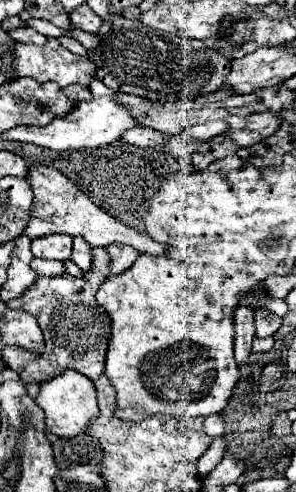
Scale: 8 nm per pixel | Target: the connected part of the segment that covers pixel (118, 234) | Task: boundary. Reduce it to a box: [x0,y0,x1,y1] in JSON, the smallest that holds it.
[23,164,169,254]

